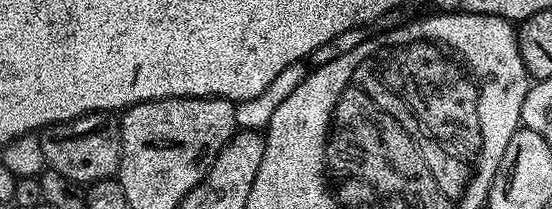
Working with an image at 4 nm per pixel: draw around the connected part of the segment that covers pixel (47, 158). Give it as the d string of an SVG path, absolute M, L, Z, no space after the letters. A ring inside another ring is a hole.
M86 112L73 120L64 120L61 124L49 124L39 133L42 142L44 163L58 174L62 174L73 185L87 186L96 180L115 177L120 170L120 125L115 115L107 112Z

